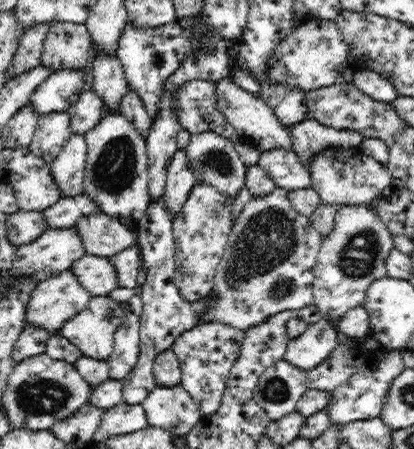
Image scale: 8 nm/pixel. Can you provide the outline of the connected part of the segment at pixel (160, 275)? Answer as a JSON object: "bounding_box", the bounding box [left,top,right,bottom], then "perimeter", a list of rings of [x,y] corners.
{"bounding_box":[123,197,215,405],"perimeter":[[[163,197],[150,199],[145,217],[136,226],[137,244],[141,249],[143,269],[147,276],[142,285],[143,312],[139,328],[139,359],[134,370],[123,380],[123,402],[129,405],[142,404],[151,390],[157,387],[153,374],[156,356],[172,347],[174,340],[185,331],[204,323],[205,313],[215,302],[215,292],[196,301],[186,301],[175,282],[175,243],[173,236],[174,214]]]}

